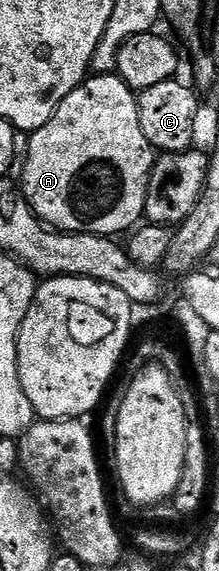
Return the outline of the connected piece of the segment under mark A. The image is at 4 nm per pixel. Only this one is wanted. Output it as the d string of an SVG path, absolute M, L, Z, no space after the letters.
M92 74L84 79L83 84L64 97L61 105L53 113L53 117L41 129L30 132L27 143L27 160L23 163L23 187L21 194L27 203L35 210L38 219L42 219L46 226L57 231L68 231L69 233L89 233L90 235L105 235L108 237L119 237L119 234L130 232L144 218L143 210L147 200L147 190L151 180L151 170L157 158L157 152L152 147L149 137L141 130L141 117L139 116L139 101L136 92L123 84L118 74L109 75Z

